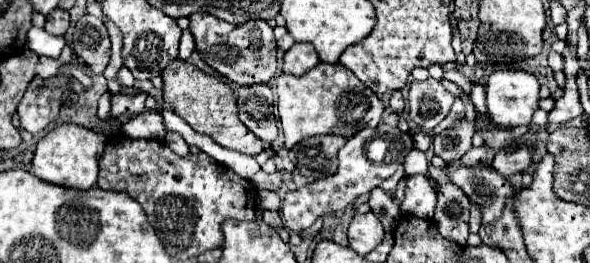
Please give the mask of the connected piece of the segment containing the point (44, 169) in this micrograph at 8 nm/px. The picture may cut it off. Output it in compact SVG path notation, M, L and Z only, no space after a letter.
M60 124L54 130L50 130L36 146L34 158L32 158L32 170L34 176L40 180L46 180L50 184L76 188L76 190L90 190L96 186L98 178L98 162L104 152L106 138L104 134L98 134L90 128L78 126L78 124Z

